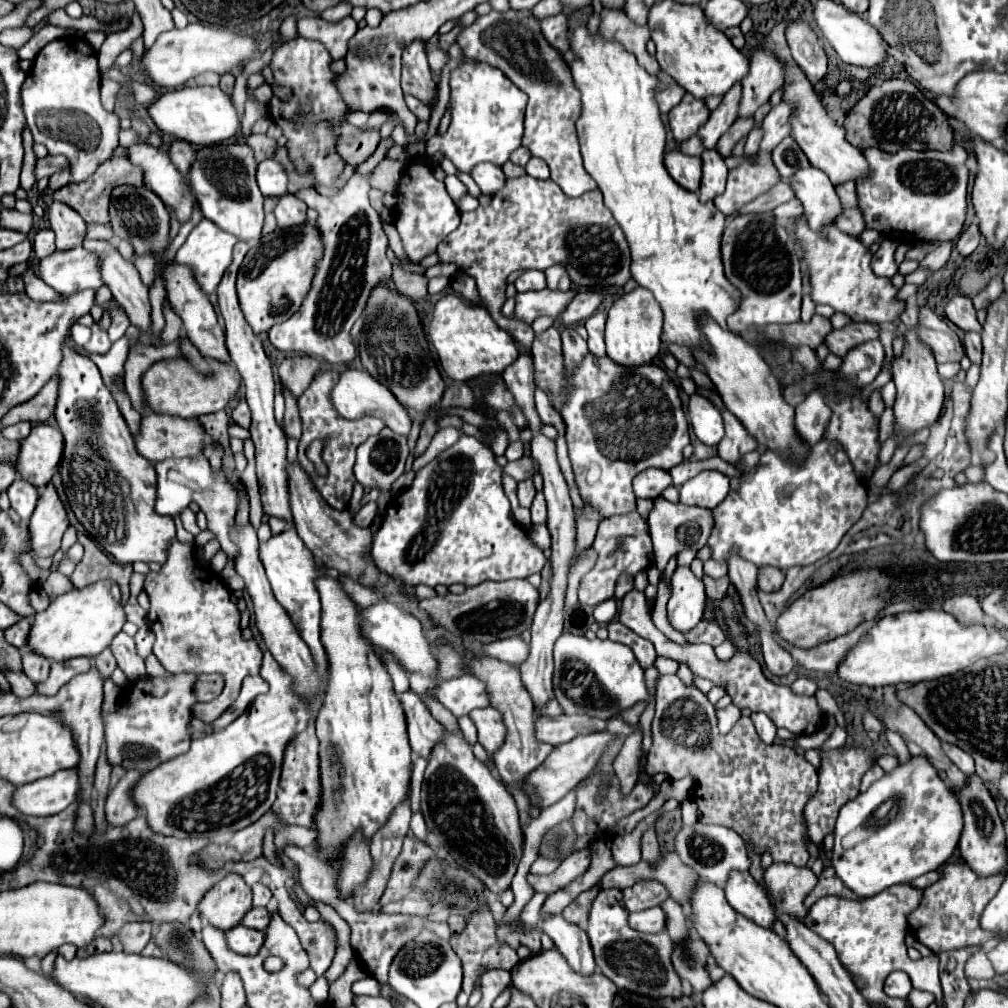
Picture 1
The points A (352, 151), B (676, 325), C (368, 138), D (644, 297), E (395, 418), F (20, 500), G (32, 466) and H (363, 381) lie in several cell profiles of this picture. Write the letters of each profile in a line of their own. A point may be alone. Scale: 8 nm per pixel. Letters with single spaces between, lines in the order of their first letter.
A C
B
D
E H
F
G

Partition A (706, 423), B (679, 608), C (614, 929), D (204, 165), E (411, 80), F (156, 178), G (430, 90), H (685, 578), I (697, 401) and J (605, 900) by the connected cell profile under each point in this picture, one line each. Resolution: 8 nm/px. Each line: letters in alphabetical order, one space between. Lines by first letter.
A I
B H
C J
D
E G
F

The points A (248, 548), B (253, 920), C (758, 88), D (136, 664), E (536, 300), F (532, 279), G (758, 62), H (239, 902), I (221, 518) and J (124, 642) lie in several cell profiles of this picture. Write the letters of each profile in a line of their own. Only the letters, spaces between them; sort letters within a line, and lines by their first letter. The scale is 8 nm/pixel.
A
B
C G
D J
E
F
H
I

